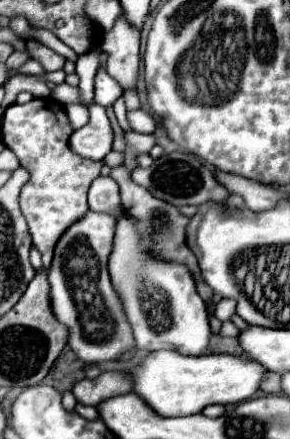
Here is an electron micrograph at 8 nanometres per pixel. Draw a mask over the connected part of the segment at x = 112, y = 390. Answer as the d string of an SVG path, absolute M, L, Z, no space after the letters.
M106 371L94 381L88 381L88 379L78 381L74 385L72 393L74 393L78 403L96 407L96 405L100 405L106 399L130 393L130 389L132 389L132 385L130 385L130 381L128 381L128 377L124 373Z

